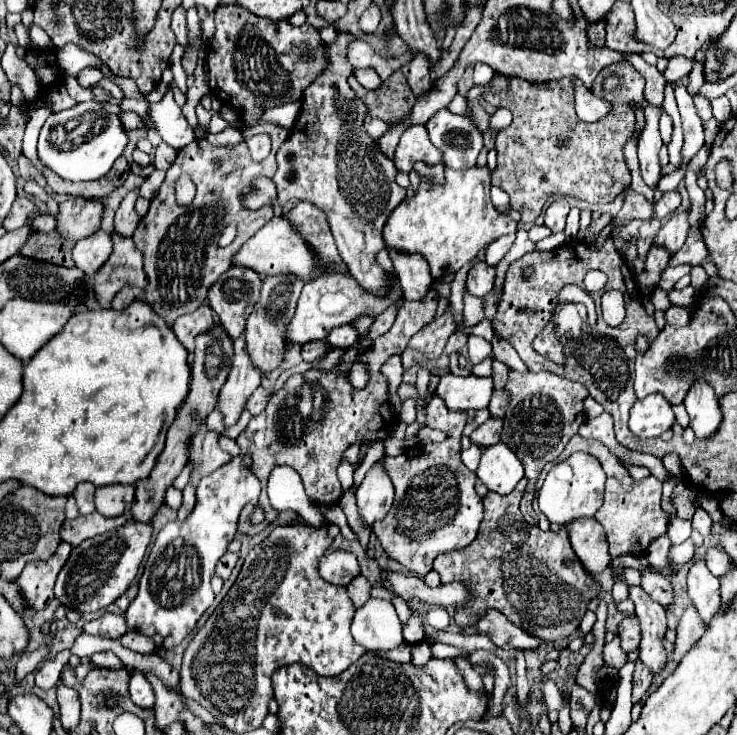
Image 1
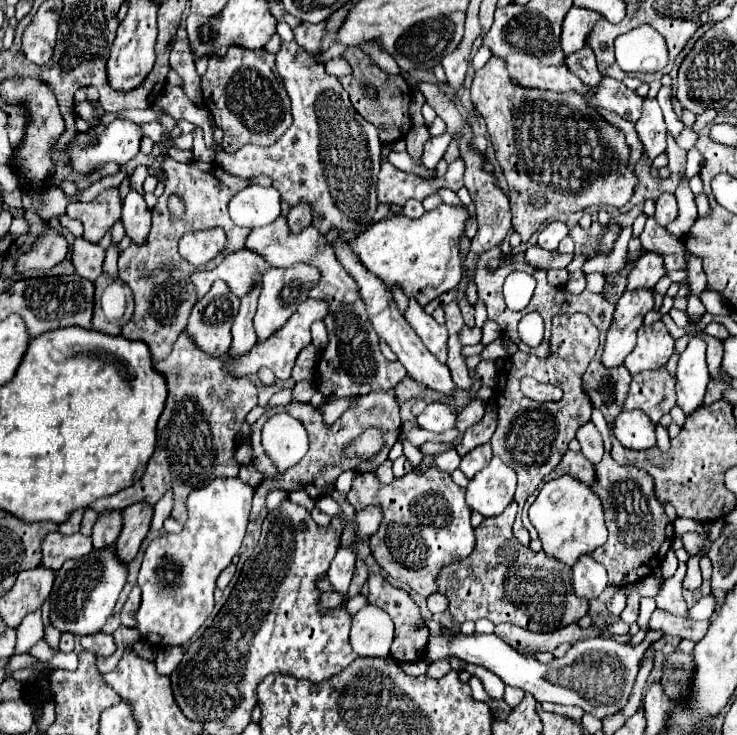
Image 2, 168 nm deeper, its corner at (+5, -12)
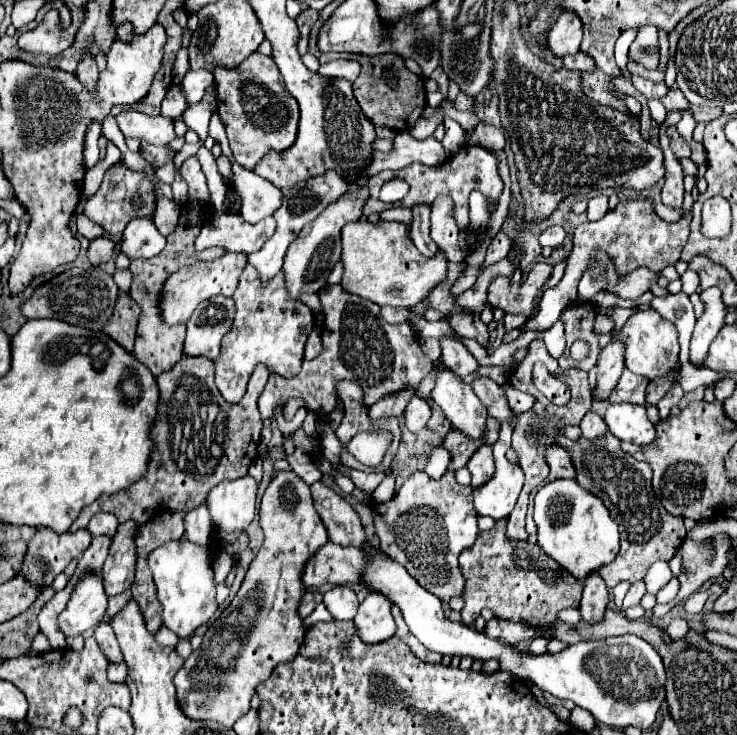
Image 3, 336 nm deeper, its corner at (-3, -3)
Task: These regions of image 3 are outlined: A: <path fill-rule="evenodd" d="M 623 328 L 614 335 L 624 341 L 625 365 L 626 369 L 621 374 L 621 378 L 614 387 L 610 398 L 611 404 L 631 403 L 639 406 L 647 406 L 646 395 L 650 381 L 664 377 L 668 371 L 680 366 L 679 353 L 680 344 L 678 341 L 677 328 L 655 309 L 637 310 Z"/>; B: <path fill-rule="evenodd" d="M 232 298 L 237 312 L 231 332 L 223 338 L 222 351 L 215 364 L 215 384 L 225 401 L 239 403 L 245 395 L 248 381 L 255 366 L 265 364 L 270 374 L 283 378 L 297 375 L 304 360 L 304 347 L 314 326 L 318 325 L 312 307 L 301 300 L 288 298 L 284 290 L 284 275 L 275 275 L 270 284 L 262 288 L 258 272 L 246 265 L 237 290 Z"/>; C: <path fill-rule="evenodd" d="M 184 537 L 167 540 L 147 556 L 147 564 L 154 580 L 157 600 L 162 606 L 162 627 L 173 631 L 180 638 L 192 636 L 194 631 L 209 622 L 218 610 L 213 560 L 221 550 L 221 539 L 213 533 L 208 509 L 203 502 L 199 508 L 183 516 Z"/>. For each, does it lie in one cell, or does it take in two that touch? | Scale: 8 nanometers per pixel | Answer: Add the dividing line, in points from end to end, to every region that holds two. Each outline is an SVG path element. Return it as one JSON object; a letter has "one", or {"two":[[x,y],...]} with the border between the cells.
{"A":{"two":[[626,368],[637,374],[642,374],[650,380]]},"B":"one","C":{"two":[[211,536],[203,544],[195,543],[184,537]]}}

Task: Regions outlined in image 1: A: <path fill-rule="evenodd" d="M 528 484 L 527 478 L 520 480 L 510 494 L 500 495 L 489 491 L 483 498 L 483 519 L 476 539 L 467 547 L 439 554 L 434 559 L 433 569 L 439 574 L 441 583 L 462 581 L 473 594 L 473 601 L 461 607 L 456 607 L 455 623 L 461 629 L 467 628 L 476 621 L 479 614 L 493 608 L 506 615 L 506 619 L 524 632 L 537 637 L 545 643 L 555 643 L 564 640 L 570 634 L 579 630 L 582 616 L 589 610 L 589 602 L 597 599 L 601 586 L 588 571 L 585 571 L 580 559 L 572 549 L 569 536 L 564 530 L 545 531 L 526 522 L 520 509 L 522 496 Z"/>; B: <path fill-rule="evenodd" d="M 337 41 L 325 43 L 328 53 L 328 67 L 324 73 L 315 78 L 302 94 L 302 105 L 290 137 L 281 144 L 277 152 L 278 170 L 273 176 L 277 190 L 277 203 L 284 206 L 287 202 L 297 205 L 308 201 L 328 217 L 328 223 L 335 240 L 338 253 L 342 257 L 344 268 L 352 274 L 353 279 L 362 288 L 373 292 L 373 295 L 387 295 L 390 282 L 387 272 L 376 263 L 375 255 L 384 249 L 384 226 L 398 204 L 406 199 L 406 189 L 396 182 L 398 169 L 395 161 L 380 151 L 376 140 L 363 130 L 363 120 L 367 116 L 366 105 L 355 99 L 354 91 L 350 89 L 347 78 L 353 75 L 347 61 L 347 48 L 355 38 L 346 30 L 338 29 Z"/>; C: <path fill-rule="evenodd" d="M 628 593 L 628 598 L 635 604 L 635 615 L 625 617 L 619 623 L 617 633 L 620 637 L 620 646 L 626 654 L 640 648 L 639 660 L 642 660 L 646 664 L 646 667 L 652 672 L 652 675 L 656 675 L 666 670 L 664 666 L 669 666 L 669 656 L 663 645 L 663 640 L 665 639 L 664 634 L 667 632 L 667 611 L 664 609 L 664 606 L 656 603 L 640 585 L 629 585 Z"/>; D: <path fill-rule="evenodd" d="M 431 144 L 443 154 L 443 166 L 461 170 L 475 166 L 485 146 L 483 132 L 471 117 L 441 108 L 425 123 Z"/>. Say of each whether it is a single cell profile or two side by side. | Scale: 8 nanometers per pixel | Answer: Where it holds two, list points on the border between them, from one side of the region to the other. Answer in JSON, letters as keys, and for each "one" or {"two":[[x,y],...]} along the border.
{"A":"one","B":"one","C":{"two":[[635,615],[640,629],[639,647]]},"D":"one"}

